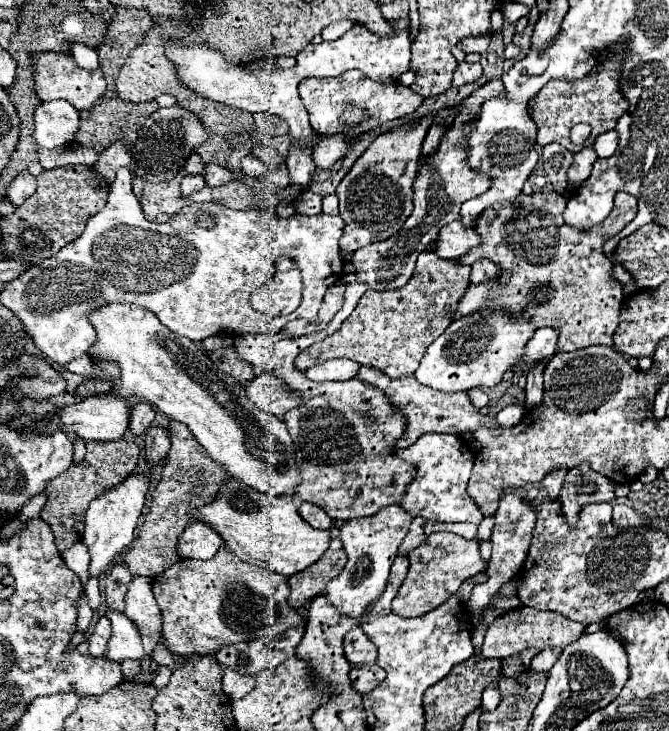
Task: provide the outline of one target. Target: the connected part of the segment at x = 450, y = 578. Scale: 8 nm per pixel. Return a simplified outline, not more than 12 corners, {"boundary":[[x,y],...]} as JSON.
{"boundary":[[433,532],[409,552],[391,610],[419,618],[485,562],[475,540]]}

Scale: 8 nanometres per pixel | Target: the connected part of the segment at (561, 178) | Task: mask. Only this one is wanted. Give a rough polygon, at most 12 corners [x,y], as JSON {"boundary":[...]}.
{"boundary":[[559,144],[541,150],[555,192],[567,192],[573,154]]}

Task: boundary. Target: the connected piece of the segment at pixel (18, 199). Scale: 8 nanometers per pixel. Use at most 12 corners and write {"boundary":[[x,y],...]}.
{"boundary":[[29,170],[9,184],[7,198],[15,206],[35,192],[35,176]]}

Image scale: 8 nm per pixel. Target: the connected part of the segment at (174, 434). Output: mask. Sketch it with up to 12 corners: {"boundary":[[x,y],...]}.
{"boundary":[[171,420],[171,450],[129,572],[155,578],[179,560],[189,506],[227,478],[185,424]]}

